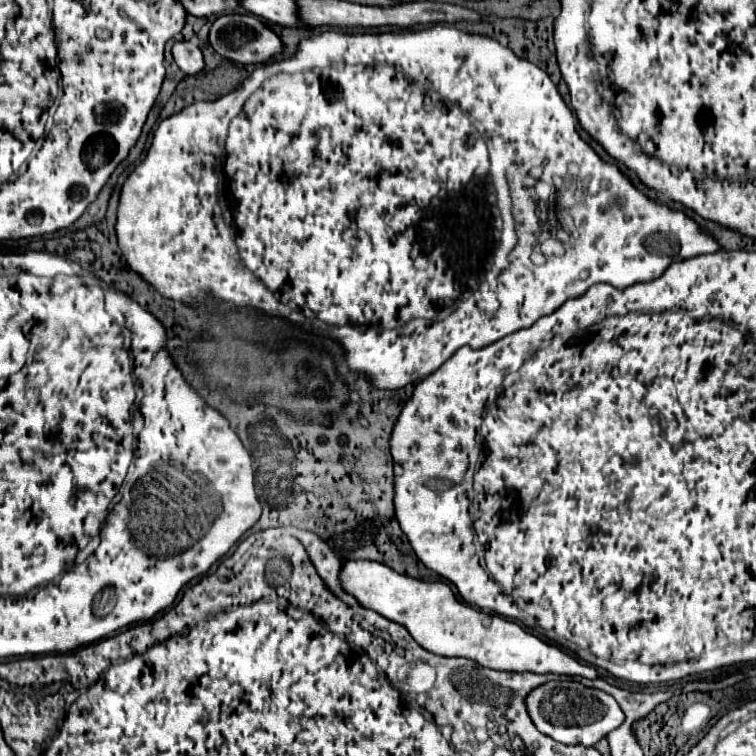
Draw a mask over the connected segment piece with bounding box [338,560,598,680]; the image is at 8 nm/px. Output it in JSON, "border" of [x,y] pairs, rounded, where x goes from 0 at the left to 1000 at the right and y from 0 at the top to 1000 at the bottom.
{"border":[[[460,741],[450,751],[450,775],[474,794],[476,802],[500,810],[503,815],[534,828],[542,841],[566,862],[590,870],[619,870],[632,881],[669,889],[709,889],[709,892],[749,892],[791,897],[786,881],[765,876],[743,857],[725,852],[706,839],[690,833],[683,823],[664,815],[643,812],[608,796],[590,772],[553,770],[542,762],[526,759],[503,743]]]}

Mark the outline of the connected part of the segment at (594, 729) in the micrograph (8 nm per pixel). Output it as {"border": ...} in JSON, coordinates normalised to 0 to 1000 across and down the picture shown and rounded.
{"border":[[[730,899],[706,910],[696,923],[696,939],[706,960],[741,984],[786,987],[794,976],[825,955],[825,942],[807,918],[775,910],[759,899]]]}

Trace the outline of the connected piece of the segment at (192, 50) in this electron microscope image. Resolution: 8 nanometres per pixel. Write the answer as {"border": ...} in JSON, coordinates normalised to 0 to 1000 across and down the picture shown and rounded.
{"border":[[[235,56],[228,63],[228,74],[230,82],[235,85],[235,90],[249,98],[249,101],[259,101],[270,93],[270,74],[265,69],[265,63],[259,61],[259,56]]]}

